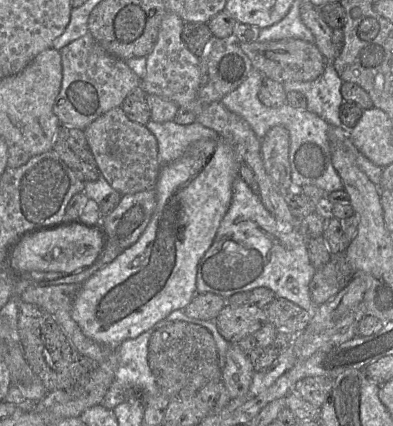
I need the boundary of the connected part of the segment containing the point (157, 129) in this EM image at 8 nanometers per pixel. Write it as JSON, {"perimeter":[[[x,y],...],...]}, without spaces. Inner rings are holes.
{"perimeter":[[[151,119],[145,126],[157,139],[161,167],[182,156],[193,142],[220,138],[216,131],[197,121],[191,124],[179,124],[175,121],[159,123]]]}

